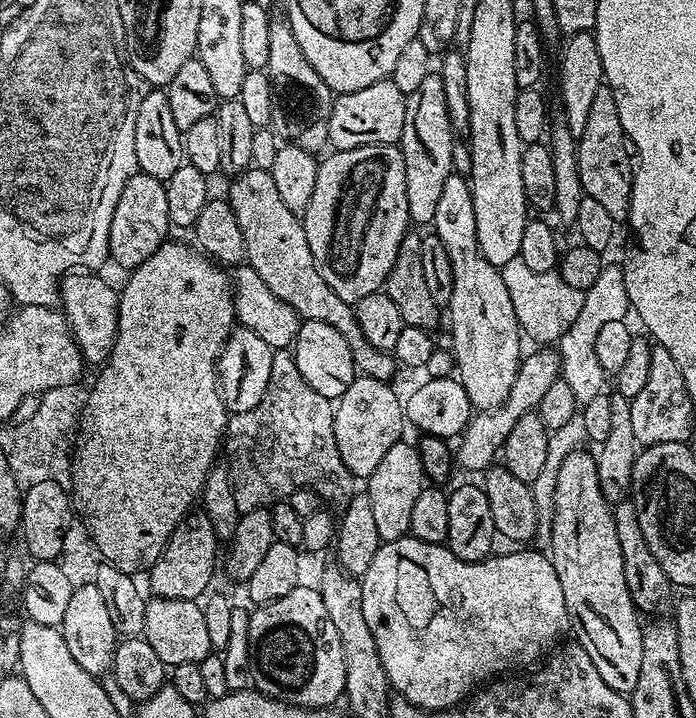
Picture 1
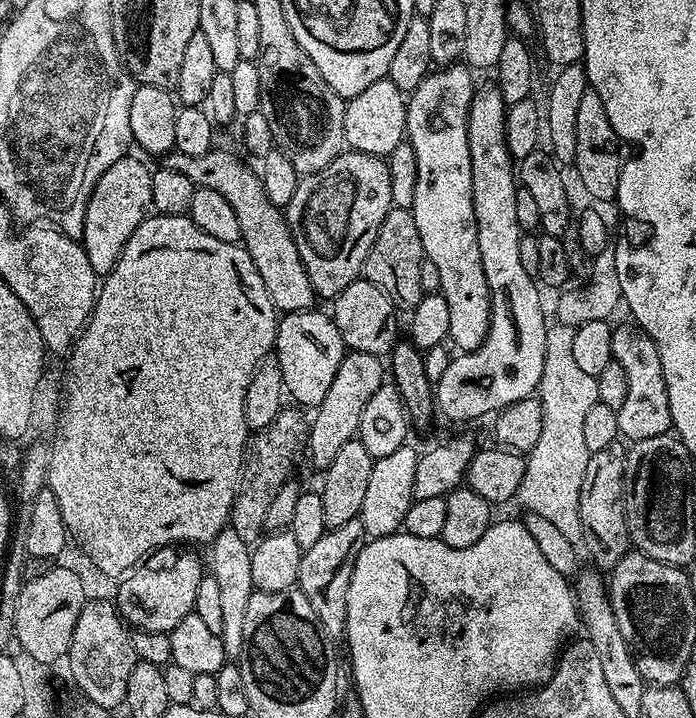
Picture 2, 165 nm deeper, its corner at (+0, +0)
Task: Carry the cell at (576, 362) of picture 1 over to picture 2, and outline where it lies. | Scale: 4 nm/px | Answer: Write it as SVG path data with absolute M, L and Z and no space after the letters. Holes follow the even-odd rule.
M556 322L546 334L546 354L538 389L538 399L542 402L542 435L532 451L527 453L524 462L526 474L522 474L522 486L518 493L518 501L524 510L538 514L538 518L546 518L565 538L573 542L584 536L582 518L578 514L578 494L582 494L582 478L586 475L586 462L590 454L586 450L582 429L590 406L600 403L596 378L583 372L574 358L575 333L573 325Z

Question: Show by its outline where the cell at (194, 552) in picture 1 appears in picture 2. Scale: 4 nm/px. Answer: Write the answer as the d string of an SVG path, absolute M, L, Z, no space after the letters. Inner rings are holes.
M169 546L158 548L151 553L143 562L136 565L119 581L114 603L121 620L125 625L141 632L170 633L182 618L193 615L195 599L198 595L199 583L205 578L205 561L195 556L193 549L188 546Z

